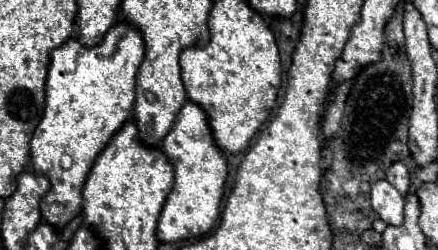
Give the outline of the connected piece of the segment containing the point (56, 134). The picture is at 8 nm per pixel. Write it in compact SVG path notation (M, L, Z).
M127 20L111 26L95 46L83 46L77 38L71 38L51 52L45 114L31 138L33 170L51 180L51 190L41 200L45 222L65 226L81 214L81 192L95 158L133 114L135 74L143 56L141 30Z

